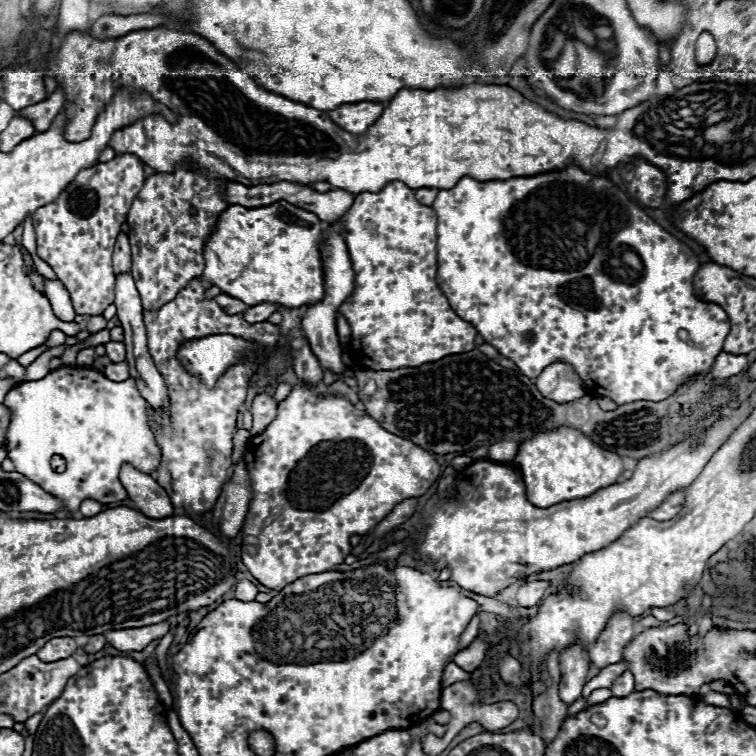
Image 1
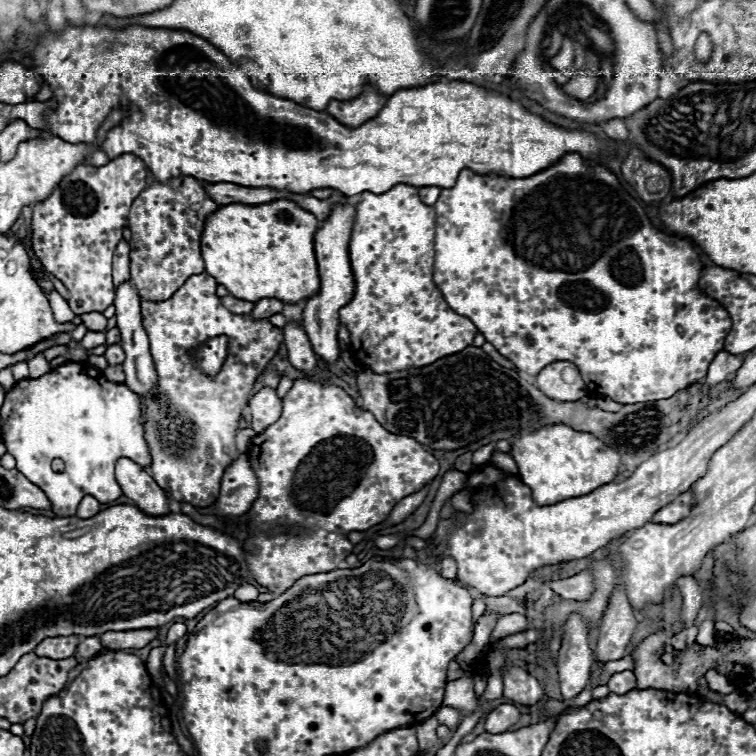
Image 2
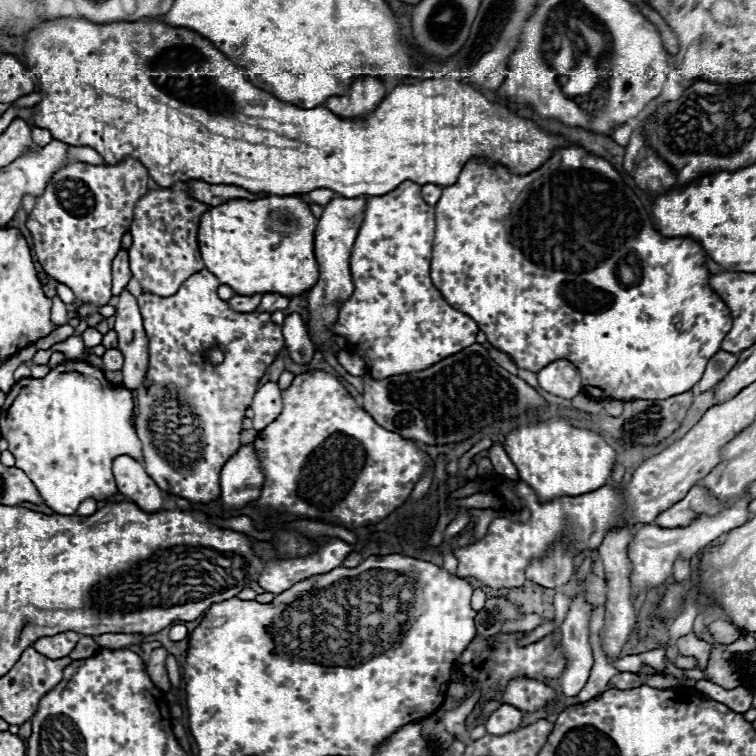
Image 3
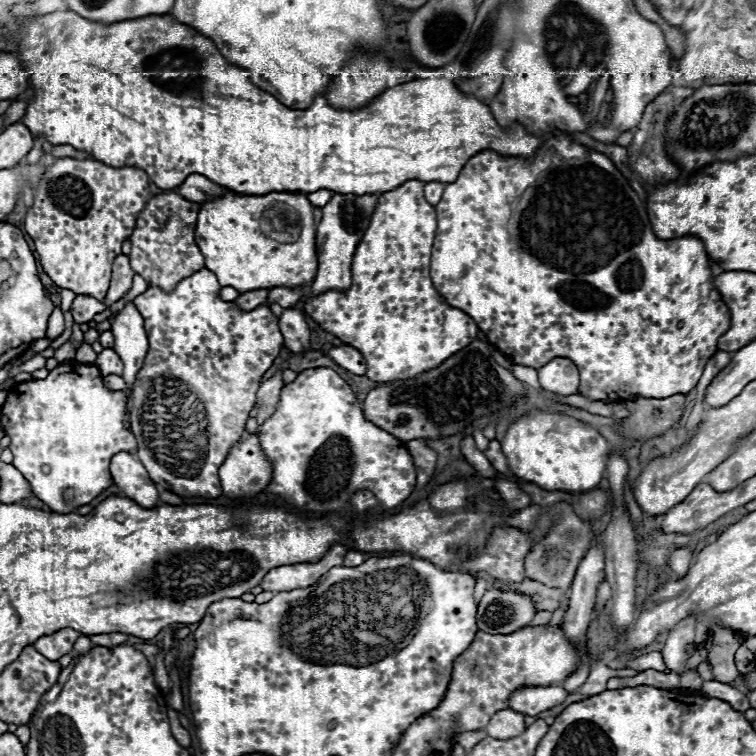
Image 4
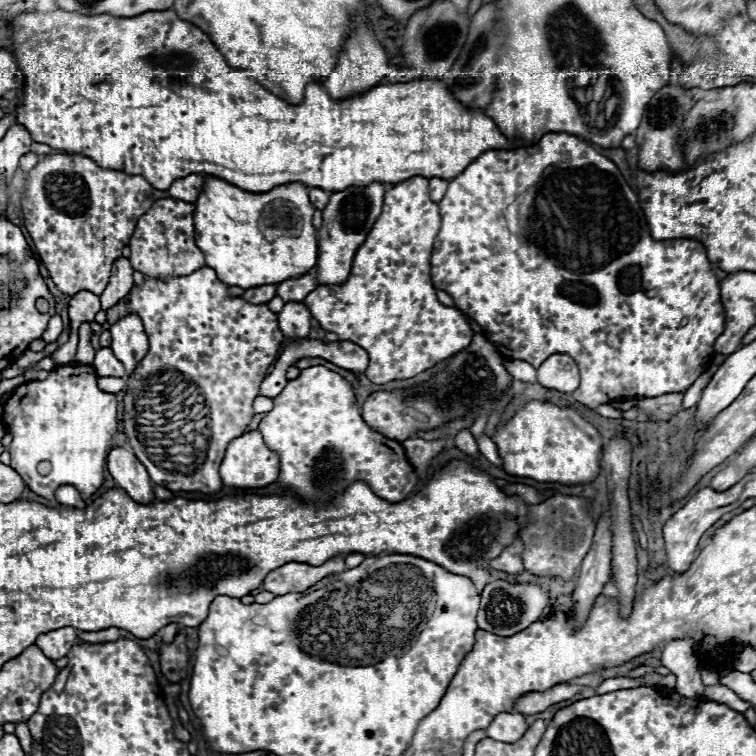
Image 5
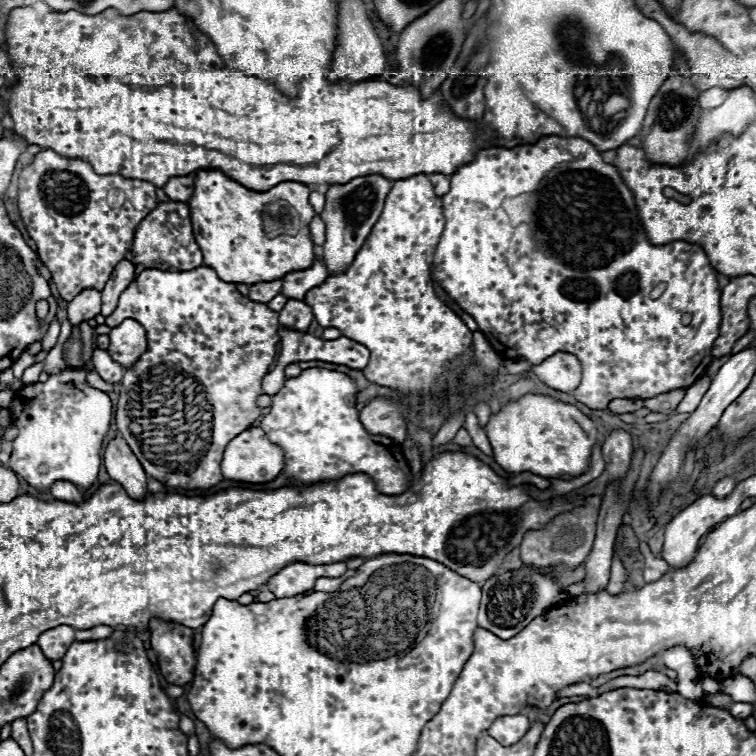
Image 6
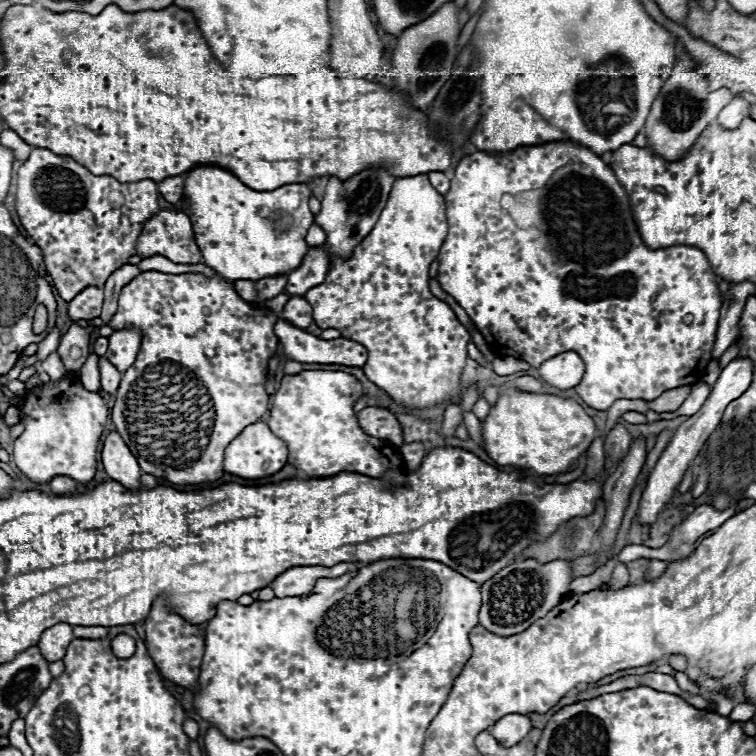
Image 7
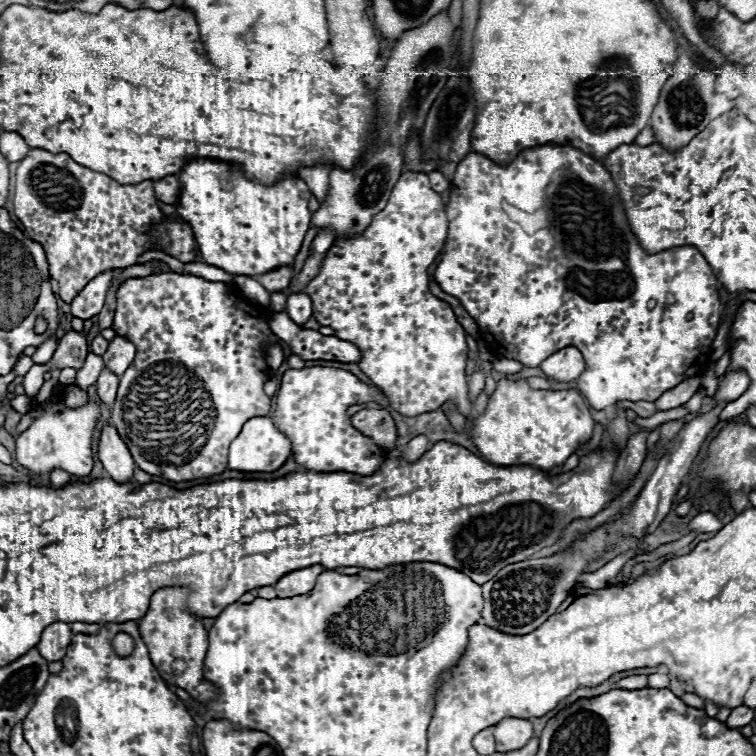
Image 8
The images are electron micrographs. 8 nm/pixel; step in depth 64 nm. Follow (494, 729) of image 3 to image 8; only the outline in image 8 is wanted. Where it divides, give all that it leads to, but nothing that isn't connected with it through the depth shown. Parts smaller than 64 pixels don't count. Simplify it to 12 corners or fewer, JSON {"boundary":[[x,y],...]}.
{"boundary":[[504,718],[492,728],[498,752],[518,750],[534,734],[530,720]]}

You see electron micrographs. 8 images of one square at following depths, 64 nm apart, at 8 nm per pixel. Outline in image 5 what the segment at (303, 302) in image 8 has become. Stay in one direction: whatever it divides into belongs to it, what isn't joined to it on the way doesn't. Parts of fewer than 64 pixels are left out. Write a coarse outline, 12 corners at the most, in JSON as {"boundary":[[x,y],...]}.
{"boundary":[[302,302],[284,304],[278,324],[288,342],[308,338],[310,314]]}

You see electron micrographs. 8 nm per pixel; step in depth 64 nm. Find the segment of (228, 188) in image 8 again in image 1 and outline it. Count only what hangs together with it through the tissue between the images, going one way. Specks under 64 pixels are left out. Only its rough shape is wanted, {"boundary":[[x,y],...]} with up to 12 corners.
{"boundary":[[228,206],[202,280],[248,306],[324,298],[322,222]]}

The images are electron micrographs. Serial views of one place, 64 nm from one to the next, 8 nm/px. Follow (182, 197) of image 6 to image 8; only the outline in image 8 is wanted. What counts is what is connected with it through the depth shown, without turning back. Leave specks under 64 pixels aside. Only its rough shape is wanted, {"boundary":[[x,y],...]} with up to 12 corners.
{"boundary":[[178,176],[156,180],[158,200],[176,204],[180,192]]}

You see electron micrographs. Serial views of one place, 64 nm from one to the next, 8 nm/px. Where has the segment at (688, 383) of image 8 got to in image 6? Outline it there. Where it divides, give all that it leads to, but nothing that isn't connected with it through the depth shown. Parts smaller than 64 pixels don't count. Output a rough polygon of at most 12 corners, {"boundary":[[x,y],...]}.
{"boundary":[[672,390],[644,400],[644,408],[672,414],[686,390]]}

